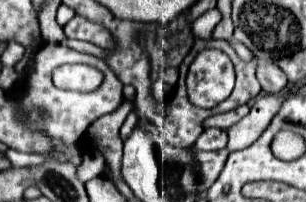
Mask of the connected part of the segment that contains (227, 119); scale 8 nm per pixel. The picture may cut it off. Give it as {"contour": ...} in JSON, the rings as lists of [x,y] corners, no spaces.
{"contour":[[[245,104],[237,107],[236,109],[229,111],[227,113],[214,115],[209,117],[204,122],[204,128],[217,127],[221,129],[228,129],[233,124],[237,123],[244,116],[246,116],[250,111],[250,107]]]}

